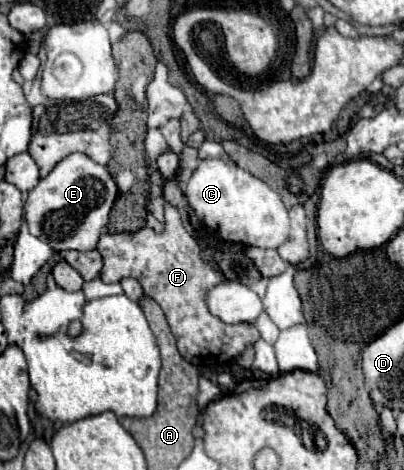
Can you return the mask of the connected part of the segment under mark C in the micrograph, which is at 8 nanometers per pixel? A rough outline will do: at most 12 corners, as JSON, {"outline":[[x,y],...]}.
{"outline":[[219,158],[199,162],[187,202],[225,242],[277,248],[281,196]]}

